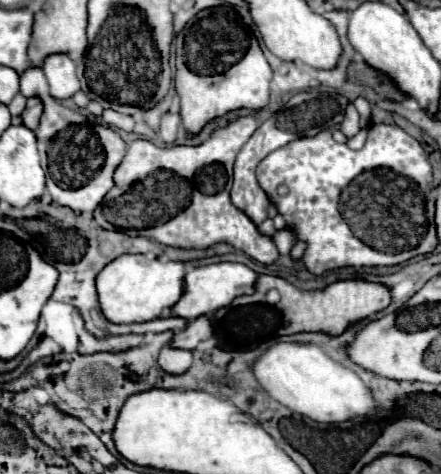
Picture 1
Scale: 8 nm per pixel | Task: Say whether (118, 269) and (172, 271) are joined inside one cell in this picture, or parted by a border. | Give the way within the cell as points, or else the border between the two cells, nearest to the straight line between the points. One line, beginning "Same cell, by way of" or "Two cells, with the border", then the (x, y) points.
Same cell, by way of (145, 268)

